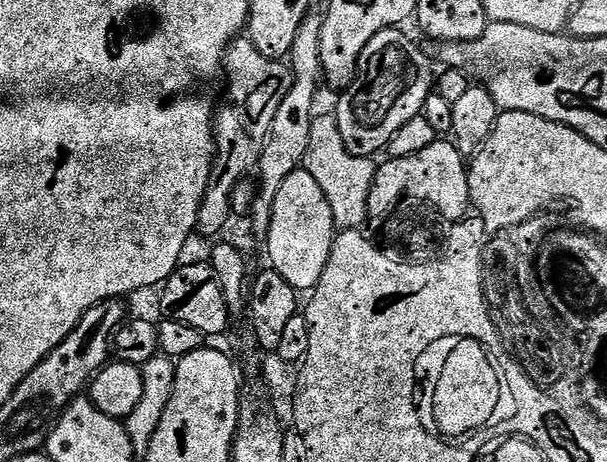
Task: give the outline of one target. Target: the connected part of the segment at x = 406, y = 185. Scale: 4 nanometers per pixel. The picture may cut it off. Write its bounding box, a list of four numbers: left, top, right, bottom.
[367,140,468,217]

